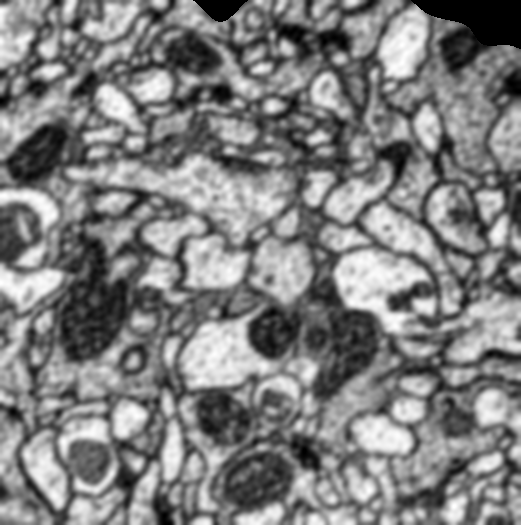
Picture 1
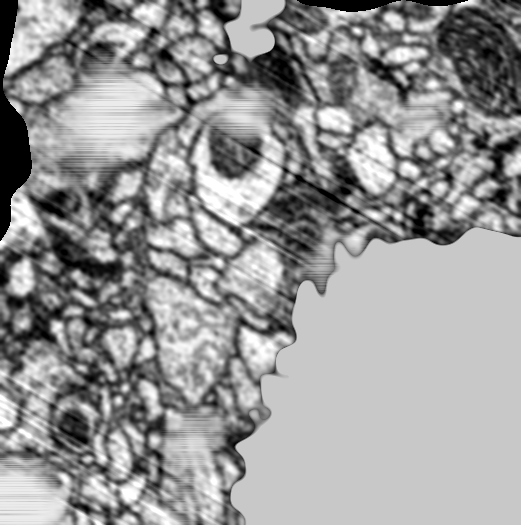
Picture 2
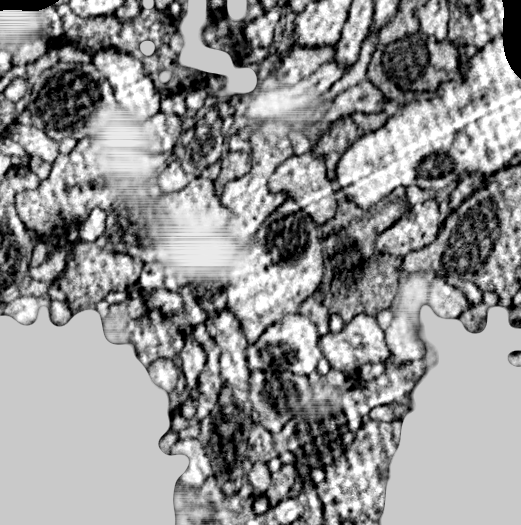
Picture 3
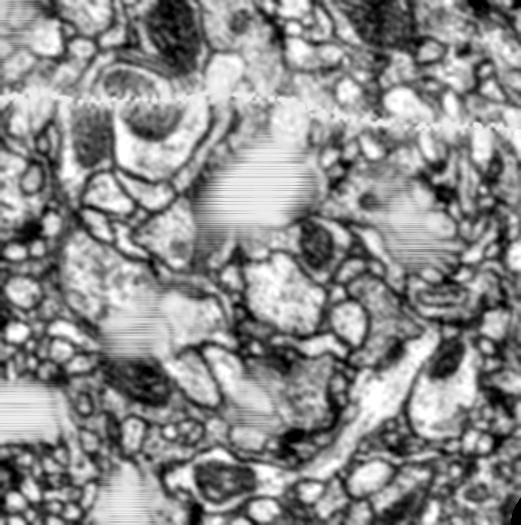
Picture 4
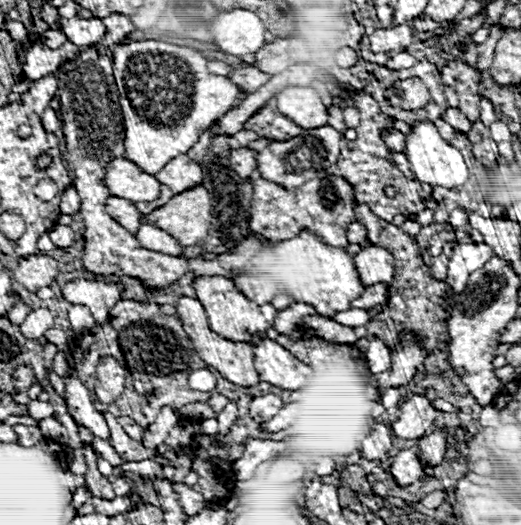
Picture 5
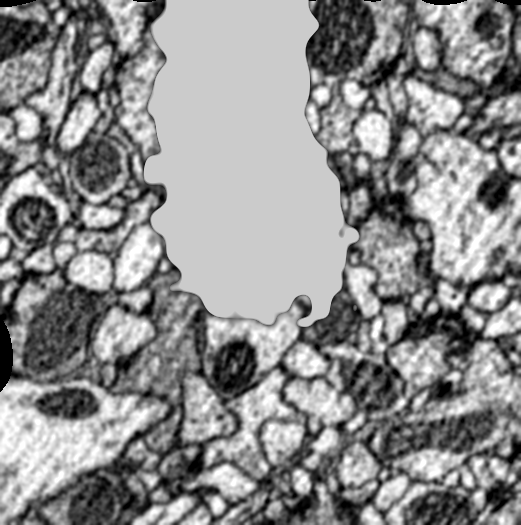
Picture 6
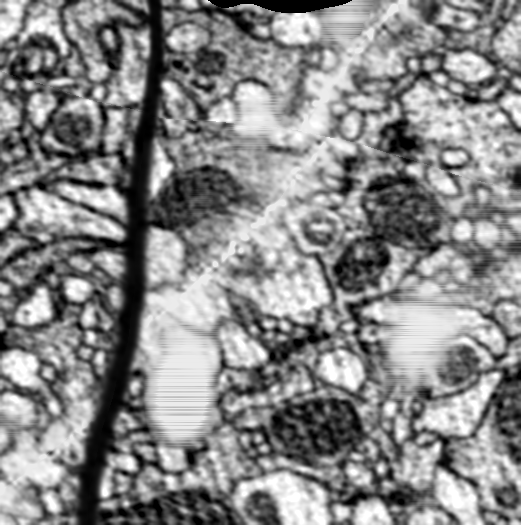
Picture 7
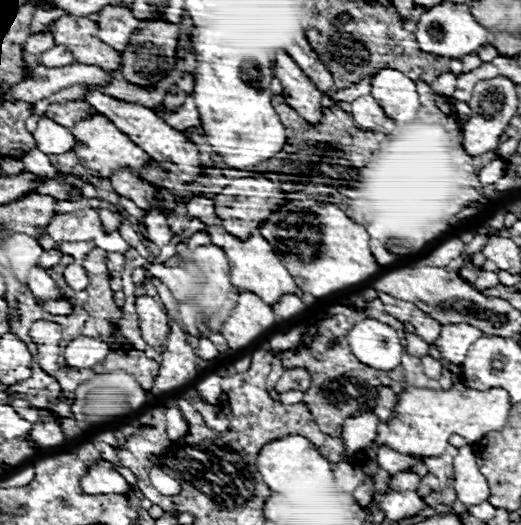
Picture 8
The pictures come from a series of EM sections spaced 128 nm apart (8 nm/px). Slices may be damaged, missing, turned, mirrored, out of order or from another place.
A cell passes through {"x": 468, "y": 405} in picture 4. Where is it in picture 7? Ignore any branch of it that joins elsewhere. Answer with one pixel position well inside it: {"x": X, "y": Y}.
{"x": 455, "y": 417}

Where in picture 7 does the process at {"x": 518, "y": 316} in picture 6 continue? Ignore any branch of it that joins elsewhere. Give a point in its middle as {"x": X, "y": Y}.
{"x": 300, "y": 510}

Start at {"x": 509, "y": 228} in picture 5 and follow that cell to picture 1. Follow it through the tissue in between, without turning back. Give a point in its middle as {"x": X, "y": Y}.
{"x": 218, "y": 424}

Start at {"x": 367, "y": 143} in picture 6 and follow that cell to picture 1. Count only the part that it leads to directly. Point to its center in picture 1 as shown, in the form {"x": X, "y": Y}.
{"x": 128, "y": 418}

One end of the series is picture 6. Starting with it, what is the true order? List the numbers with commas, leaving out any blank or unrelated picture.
6, 3, 8, 7, 1, 2, 4, 5

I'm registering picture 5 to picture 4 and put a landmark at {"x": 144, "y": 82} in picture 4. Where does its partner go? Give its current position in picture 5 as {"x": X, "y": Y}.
{"x": 166, "y": 52}

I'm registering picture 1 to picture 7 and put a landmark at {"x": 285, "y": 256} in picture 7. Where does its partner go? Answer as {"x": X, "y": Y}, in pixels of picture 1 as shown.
{"x": 260, "y": 362}

